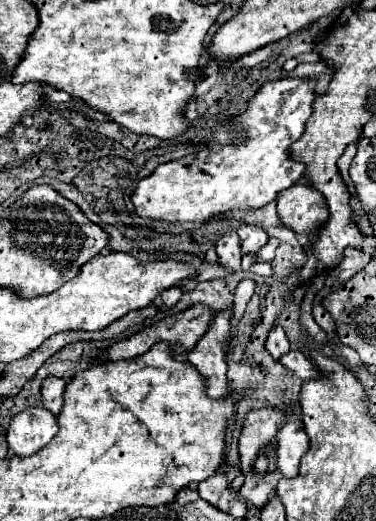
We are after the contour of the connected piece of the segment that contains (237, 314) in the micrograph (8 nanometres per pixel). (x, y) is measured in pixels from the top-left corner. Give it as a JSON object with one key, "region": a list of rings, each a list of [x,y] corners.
{"region":[[[248,277],[242,279],[236,287],[236,293],[234,293],[234,319],[236,321],[242,317],[242,313],[246,309],[246,303],[252,297],[252,293],[254,293],[254,281],[248,279]]]}

